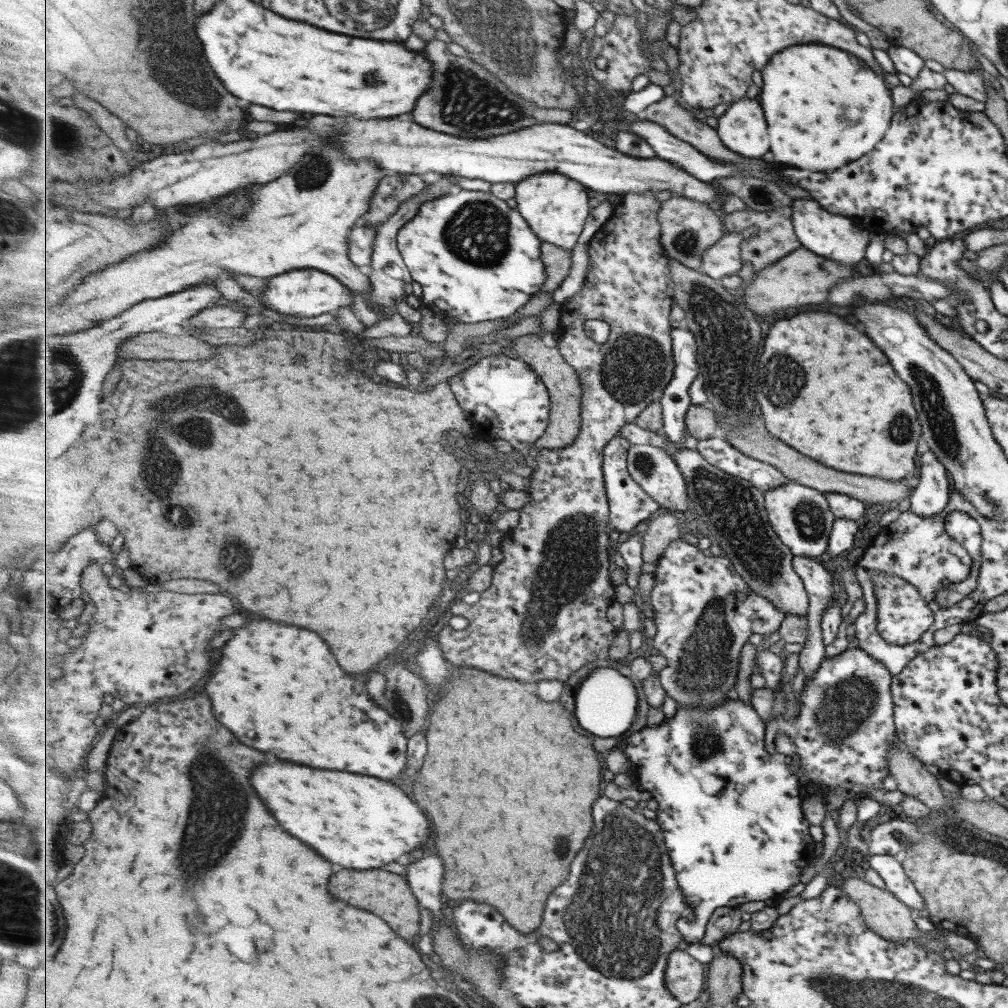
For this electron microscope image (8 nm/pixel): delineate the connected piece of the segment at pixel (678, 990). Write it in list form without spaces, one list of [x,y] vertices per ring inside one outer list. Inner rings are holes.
[[[675,950],[668,964],[668,987],[684,1005],[696,1003],[706,993],[708,970],[706,963],[687,950]]]

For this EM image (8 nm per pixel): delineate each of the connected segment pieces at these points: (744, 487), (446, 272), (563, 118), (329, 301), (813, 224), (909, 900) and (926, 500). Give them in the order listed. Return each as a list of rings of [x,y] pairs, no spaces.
[[[637,422],[624,427],[620,435],[628,438],[632,444],[651,444],[668,449],[688,478],[692,509],[699,519],[699,527],[719,544],[724,555],[728,555],[736,564],[736,570],[747,578],[756,592],[767,597],[787,615],[807,616],[809,599],[804,579],[795,570],[794,552],[780,539],[777,529],[772,525],[766,494],[762,489],[745,478],[738,478],[710,464],[698,448],[676,447],[668,436],[646,430]]]
[[[459,190],[440,199],[426,201],[420,213],[399,234],[399,247],[415,280],[423,287],[423,302],[440,316],[476,324],[502,320],[516,314],[548,282],[543,240],[524,218],[496,193]]]
[[[434,38],[428,43],[428,48],[424,50],[424,54],[428,52],[428,60],[432,60],[432,64],[436,64],[436,84],[432,86],[432,92],[428,92],[428,96],[424,96],[424,100],[420,99],[418,107],[413,112],[415,122],[423,124],[424,127],[469,139],[485,139],[510,134],[534,125],[544,123],[567,125],[574,120],[574,111],[572,110],[541,108],[539,105],[533,104],[532,100],[525,99],[519,93],[512,92],[510,87],[499,80],[498,77],[492,75],[492,72],[486,70],[482,64],[478,64],[470,58],[452,54],[446,42]]]
[[[304,268],[272,277],[270,285],[266,287],[264,295],[259,300],[264,306],[283,315],[316,318],[322,314],[339,312],[341,306],[354,305],[352,292],[351,288],[328,272],[316,270],[316,268]]]
[[[796,199],[793,206],[795,208],[795,227],[804,248],[808,248],[810,252],[824,256],[828,260],[834,260],[836,264],[858,267],[858,262],[864,258],[864,254],[868,250],[872,230],[868,231],[862,224],[850,217],[828,212],[813,199]]]
[[[888,854],[871,855],[870,868],[875,870],[884,884],[898,900],[908,905],[913,911],[926,909],[912,879],[905,873],[899,857]]]
[[[927,451],[920,456],[920,482],[910,493],[910,510],[924,517],[938,515],[948,506],[952,491],[946,467]]]

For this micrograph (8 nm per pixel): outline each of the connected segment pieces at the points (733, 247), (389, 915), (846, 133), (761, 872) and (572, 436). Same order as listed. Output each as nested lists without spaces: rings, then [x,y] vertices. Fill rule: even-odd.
[[[729,232],[704,253],[704,267],[701,271],[719,281],[726,276],[740,274],[744,269],[742,250],[744,239],[743,234]]]
[[[344,868],[336,872],[336,880],[332,880],[332,892],[342,894],[342,890],[346,890],[346,898],[340,900],[356,904],[360,908],[368,908],[370,912],[384,916],[384,920],[388,920],[396,928],[396,932],[400,932],[404,938],[414,938],[420,932],[422,926],[420,900],[407,876],[394,874],[382,868],[374,868],[374,870]]]
[[[811,43],[787,50],[762,71],[762,100],[768,112],[768,122],[772,124],[774,158],[792,168],[834,172],[870,152],[892,120],[892,98],[884,80],[860,58],[838,48]],[[792,76],[794,80],[798,76],[804,84],[786,84]]]
[[[736,696],[730,698],[728,702],[716,706],[716,708],[710,708],[710,710],[704,710],[704,708],[702,710],[700,708],[688,710],[688,708],[679,707],[676,715],[668,718],[664,724],[646,726],[640,734],[632,736],[630,738],[632,744],[628,744],[628,748],[624,750],[626,755],[630,757],[630,761],[634,763],[629,773],[633,783],[643,790],[649,791],[659,802],[659,810],[655,817],[663,825],[667,836],[667,845],[679,876],[680,885],[682,885],[684,895],[686,895],[686,900],[696,909],[694,920],[684,917],[684,922],[679,922],[679,929],[685,934],[685,940],[689,944],[698,943],[700,940],[707,938],[710,920],[712,920],[714,912],[722,906],[740,907],[746,902],[778,900],[787,896],[787,892],[792,886],[802,882],[800,876],[804,874],[804,868],[814,860],[814,856],[810,854],[814,850],[814,842],[812,842],[810,832],[808,832],[808,822],[804,820],[803,783],[800,782],[798,775],[792,772],[791,764],[778,762],[773,754],[766,750],[766,726],[767,722],[761,716],[759,710],[753,704],[745,704]]]
[[[526,335],[516,340],[515,352],[523,361],[528,361],[540,373],[547,384],[552,398],[551,423],[546,434],[540,439],[537,448],[568,448],[576,442],[583,431],[583,379],[579,371],[567,361],[567,357],[556,344],[542,335]]]

